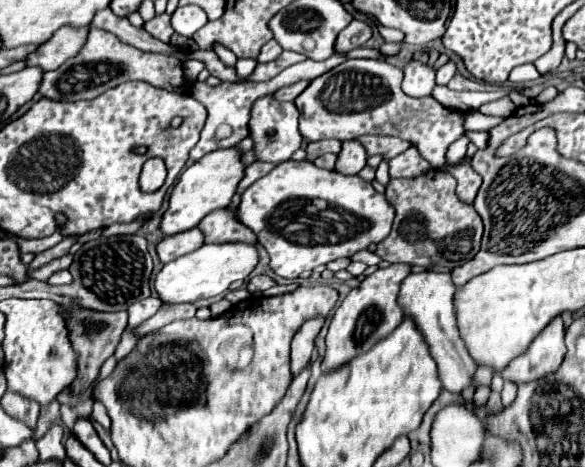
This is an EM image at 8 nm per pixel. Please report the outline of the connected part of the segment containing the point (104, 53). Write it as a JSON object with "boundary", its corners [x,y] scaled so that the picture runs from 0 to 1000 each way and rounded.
{"boundary":[[[156,64],[145,99],[128,124],[118,124],[97,150],[77,154],[67,201],[87,214],[159,214],[179,193],[203,184],[207,176],[221,171],[244,171],[258,184],[296,193],[296,197],[320,197],[323,180],[313,171],[313,137],[299,124],[279,116],[255,116],[203,90],[193,73],[179,64]]]}

